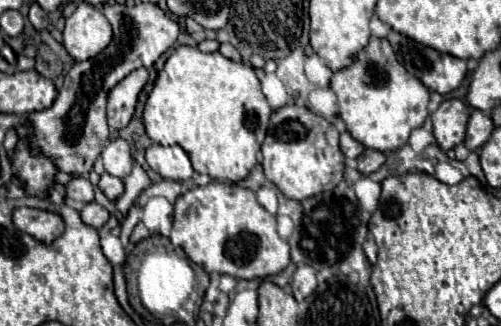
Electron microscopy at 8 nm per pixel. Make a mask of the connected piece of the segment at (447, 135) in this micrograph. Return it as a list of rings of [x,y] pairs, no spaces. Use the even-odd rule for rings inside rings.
[[[452,98],[440,104],[440,108],[432,114],[432,128],[434,138],[442,146],[442,150],[450,150],[456,144],[464,142],[468,118],[470,114],[466,102]]]

